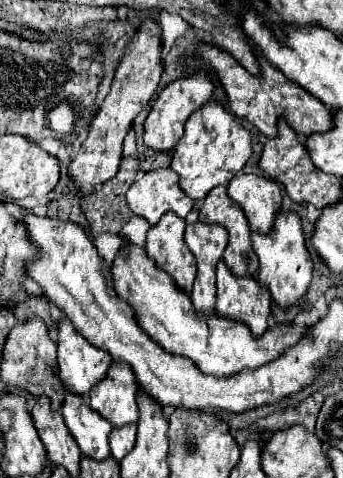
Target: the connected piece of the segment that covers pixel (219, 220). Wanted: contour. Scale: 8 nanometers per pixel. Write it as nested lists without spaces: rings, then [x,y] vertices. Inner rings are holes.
[[[215,186],[201,204],[201,220],[227,228],[229,244],[223,260],[237,276],[253,276],[259,268],[257,254],[251,246],[251,228],[243,210],[229,198],[227,186]]]

